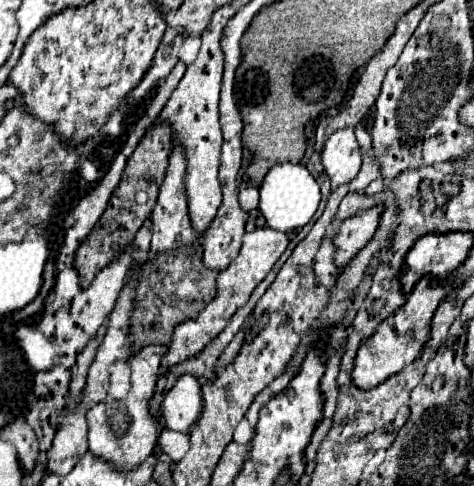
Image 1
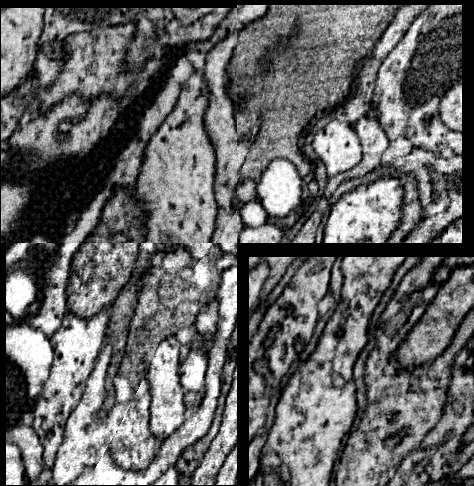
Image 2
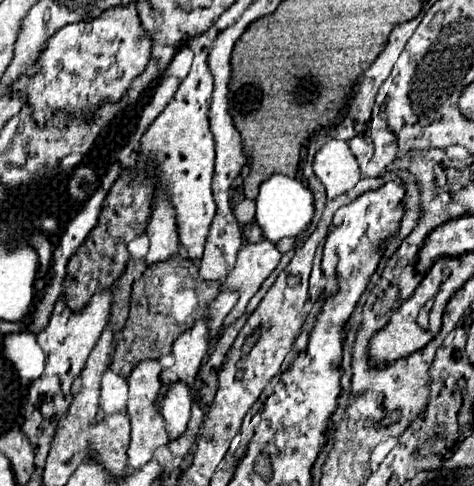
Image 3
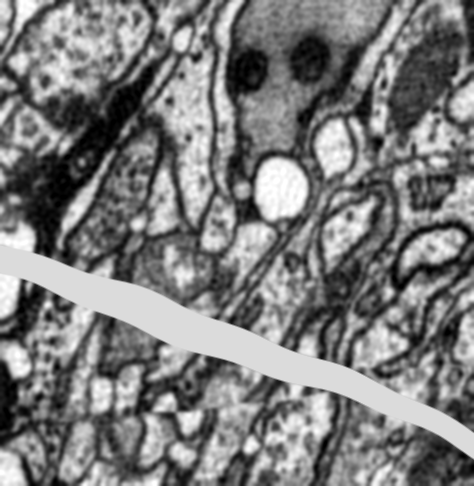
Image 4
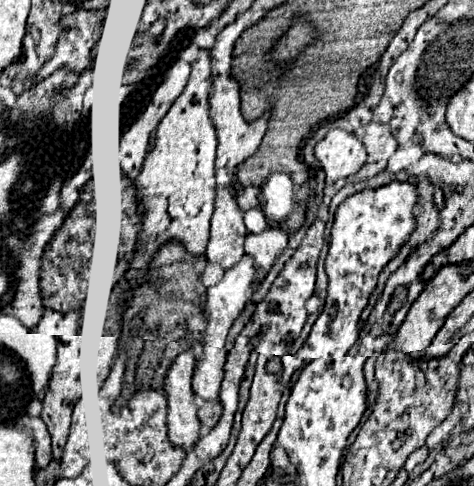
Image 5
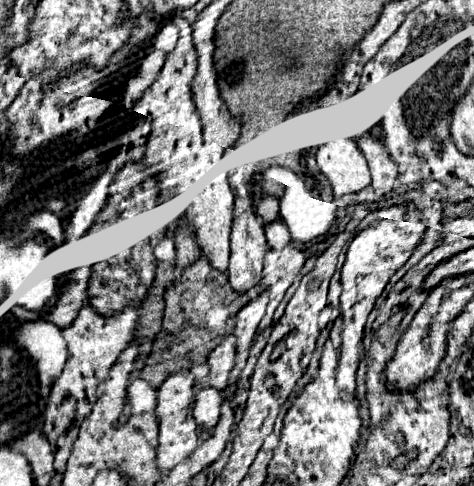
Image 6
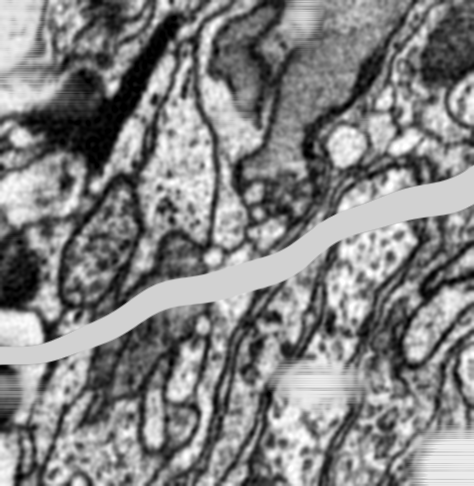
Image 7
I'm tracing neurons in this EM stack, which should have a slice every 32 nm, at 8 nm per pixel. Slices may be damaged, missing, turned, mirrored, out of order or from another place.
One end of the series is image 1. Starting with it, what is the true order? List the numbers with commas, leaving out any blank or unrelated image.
1, 4, 3, 6, 2, 5, 7

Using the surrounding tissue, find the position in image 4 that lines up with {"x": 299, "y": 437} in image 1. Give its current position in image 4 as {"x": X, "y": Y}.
{"x": 305, "y": 450}

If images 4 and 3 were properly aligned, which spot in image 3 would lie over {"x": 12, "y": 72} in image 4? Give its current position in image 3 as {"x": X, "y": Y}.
{"x": 12, "y": 96}

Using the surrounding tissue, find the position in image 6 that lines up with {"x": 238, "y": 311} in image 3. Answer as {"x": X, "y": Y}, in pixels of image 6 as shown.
{"x": 266, "y": 321}

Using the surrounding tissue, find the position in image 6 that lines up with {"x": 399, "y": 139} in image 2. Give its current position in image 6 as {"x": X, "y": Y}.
{"x": 411, "y": 166}

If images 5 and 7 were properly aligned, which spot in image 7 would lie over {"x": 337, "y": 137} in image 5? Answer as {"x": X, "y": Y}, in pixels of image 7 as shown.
{"x": 340, "y": 130}

